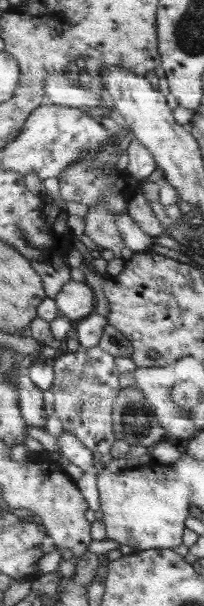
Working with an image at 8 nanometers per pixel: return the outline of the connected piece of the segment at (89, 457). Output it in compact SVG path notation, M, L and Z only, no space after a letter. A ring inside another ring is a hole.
M63 430L57 437L57 447L58 452L48 452L51 461L56 461L58 456L63 455L78 468L79 472L87 472L94 468L93 452L73 432Z

